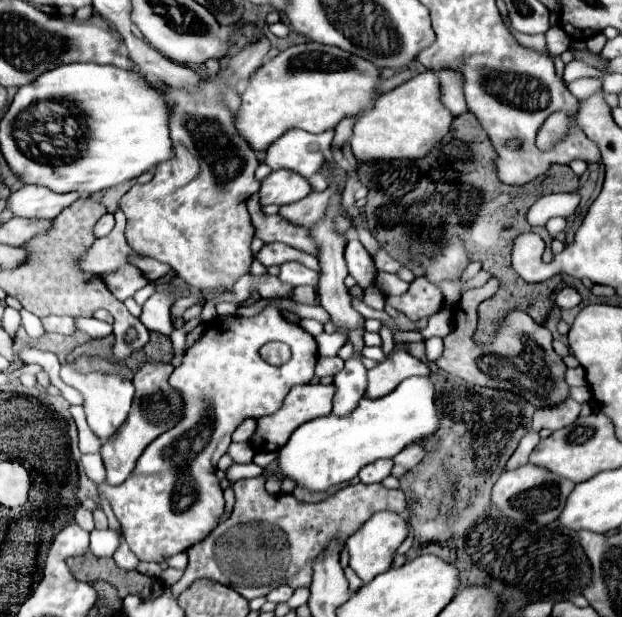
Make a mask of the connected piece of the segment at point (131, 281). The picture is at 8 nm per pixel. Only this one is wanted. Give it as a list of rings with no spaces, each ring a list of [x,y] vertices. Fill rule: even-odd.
[[[131,264],[123,266],[123,270],[117,270],[115,274],[103,274],[103,280],[107,282],[107,288],[121,300],[125,302],[131,298],[137,290],[149,284],[149,280],[143,276],[143,272]]]

